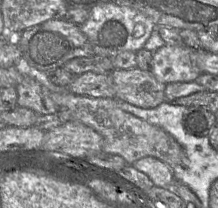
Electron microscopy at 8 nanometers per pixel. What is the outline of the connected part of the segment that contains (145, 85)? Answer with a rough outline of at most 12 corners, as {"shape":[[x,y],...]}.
{"shape":[[113,69],[115,99],[140,108],[165,101],[151,71]]}

